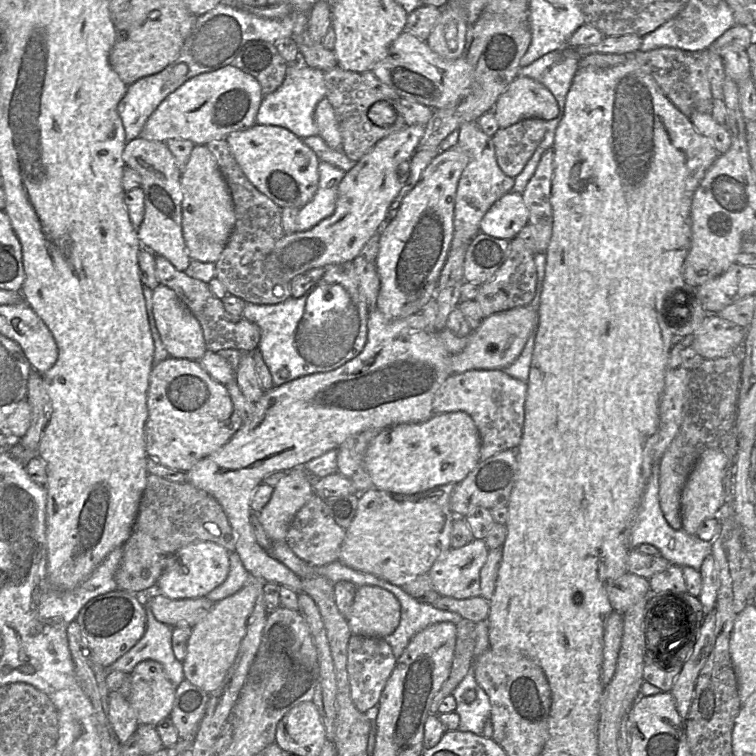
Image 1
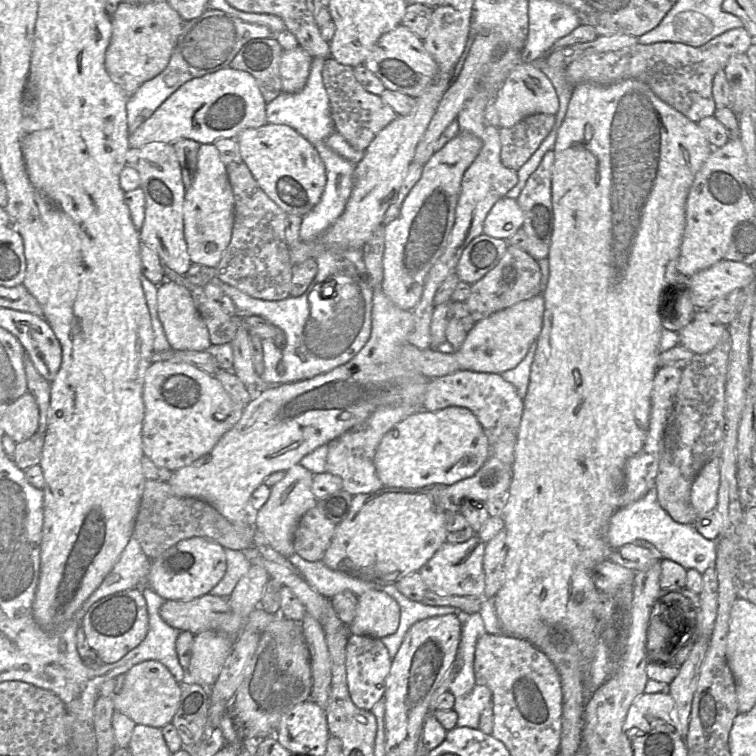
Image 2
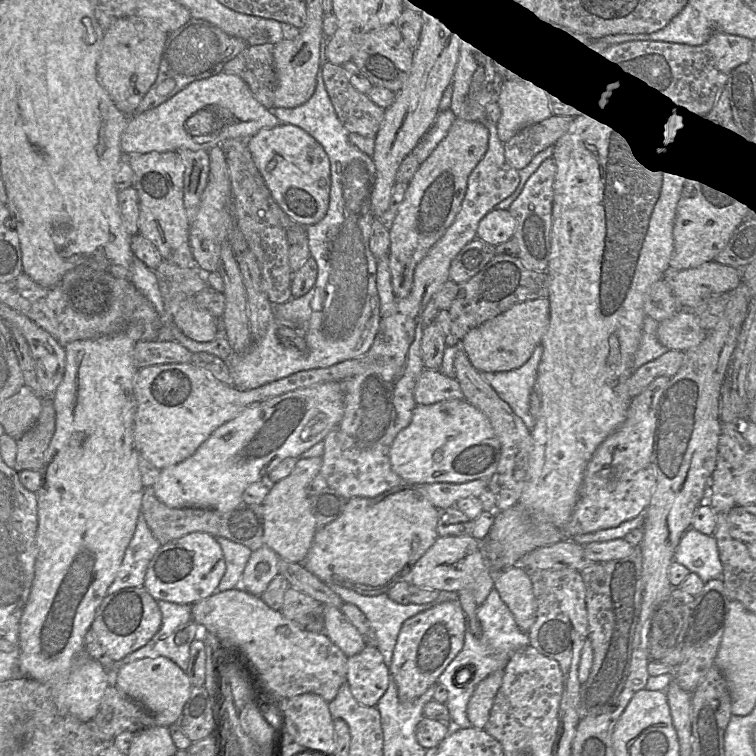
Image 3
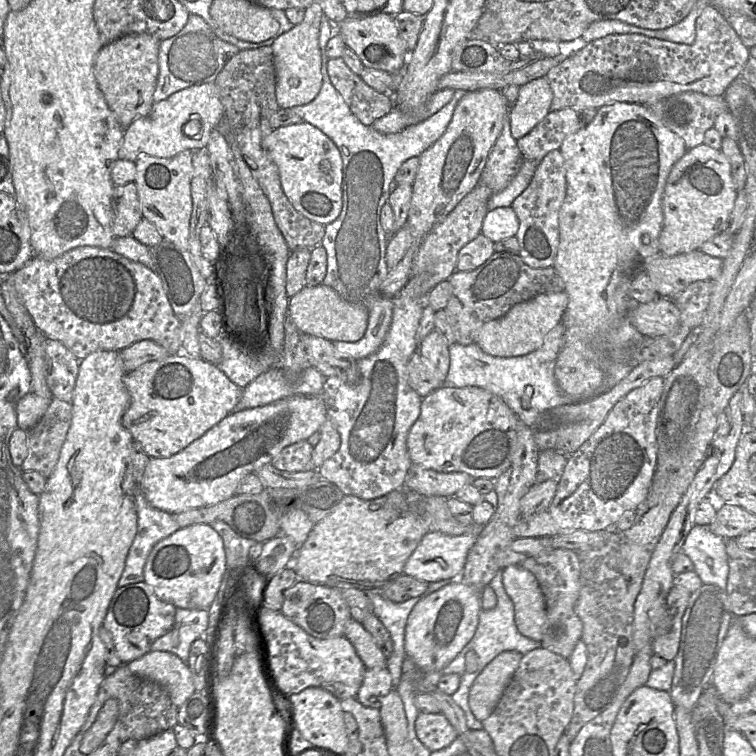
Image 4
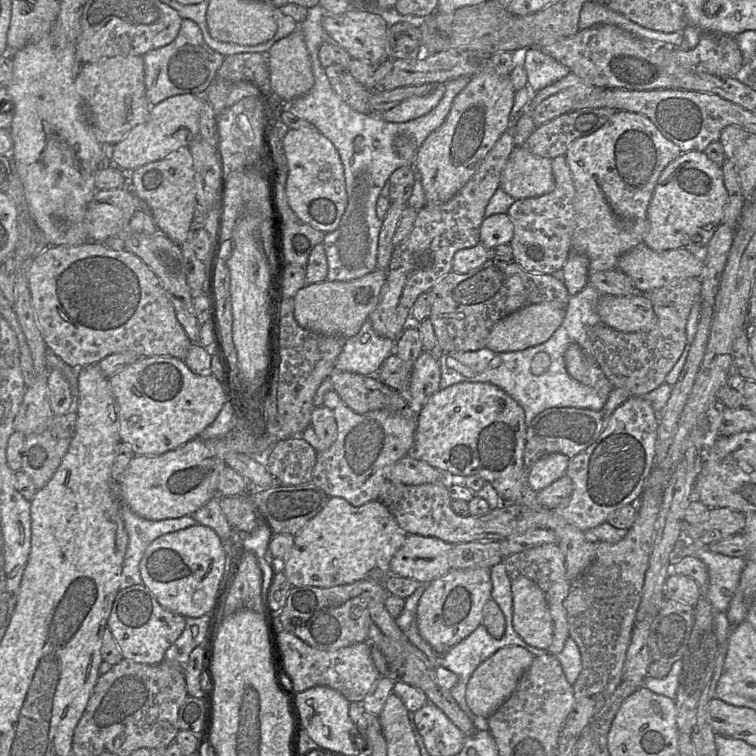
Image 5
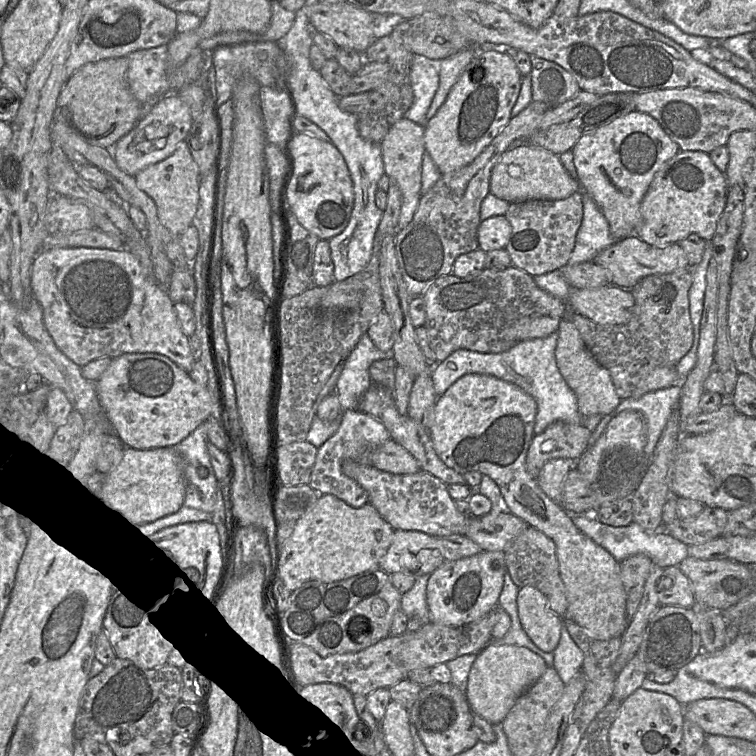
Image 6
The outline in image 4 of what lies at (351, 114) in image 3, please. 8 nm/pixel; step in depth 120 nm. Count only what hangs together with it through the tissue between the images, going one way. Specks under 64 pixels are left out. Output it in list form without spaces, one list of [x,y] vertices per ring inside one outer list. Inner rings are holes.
[[[341,57],[329,59],[327,69],[332,85],[363,125],[370,126],[395,108],[392,95],[368,86]]]

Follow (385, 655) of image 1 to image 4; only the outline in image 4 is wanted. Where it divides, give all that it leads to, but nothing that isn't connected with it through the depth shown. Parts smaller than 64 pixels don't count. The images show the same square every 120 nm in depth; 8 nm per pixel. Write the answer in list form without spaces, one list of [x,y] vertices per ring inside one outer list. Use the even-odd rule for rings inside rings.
[[[386,667],[366,669],[355,698],[363,706],[379,710],[382,699],[392,689],[393,681]]]

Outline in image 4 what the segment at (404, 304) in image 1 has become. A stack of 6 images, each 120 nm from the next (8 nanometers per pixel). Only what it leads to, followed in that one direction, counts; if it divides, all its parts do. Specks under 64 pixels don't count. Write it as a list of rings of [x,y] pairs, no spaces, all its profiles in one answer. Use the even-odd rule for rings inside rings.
[[[487,88],[466,92],[457,104],[446,131],[419,156],[407,218],[411,242],[402,260],[389,270],[382,283],[382,296],[392,299],[406,285],[423,237],[480,183],[488,154],[502,131],[509,109],[510,105],[500,90]]]

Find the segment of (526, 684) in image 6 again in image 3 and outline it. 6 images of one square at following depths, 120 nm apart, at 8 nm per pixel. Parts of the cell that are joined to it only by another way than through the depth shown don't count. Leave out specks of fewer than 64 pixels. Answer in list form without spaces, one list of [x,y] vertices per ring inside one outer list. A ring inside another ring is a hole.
[[[497,670],[484,678],[475,688],[467,706],[467,717],[474,728],[484,730],[503,676],[504,671]]]

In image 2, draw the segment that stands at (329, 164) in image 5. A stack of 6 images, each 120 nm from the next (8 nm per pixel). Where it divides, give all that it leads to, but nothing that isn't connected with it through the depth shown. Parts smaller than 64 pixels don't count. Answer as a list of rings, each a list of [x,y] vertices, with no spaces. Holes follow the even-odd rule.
[[[267,123],[244,130],[236,141],[242,159],[261,189],[286,214],[303,217],[319,202],[326,184],[325,166],[315,147],[296,130]]]

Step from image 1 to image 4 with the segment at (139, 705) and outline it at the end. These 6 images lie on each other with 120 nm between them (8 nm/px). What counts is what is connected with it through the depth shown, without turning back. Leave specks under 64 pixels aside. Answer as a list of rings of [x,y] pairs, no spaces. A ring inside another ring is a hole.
[[[150,651],[127,663],[127,667],[133,674],[161,685],[177,707],[195,692],[187,663],[171,652]]]

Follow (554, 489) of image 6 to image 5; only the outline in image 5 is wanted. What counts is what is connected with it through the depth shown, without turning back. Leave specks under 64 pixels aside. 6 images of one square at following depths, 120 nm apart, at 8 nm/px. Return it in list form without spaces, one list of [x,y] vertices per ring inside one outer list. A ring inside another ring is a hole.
[[[560,453],[546,455],[528,469],[527,480],[530,488],[537,492],[566,474],[569,458]]]

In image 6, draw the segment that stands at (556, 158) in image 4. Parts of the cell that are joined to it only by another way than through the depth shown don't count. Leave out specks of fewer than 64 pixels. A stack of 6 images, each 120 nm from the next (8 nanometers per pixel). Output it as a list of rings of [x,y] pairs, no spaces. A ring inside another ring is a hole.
[[[577,191],[563,200],[529,200],[511,203],[504,215],[511,225],[510,239],[505,249],[512,265],[533,277],[545,274],[562,268],[571,256],[583,217],[581,193]]]

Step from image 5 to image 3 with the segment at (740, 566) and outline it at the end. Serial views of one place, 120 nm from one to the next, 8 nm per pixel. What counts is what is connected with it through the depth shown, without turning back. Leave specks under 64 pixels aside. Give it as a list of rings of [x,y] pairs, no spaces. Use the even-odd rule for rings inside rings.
[[[690,527],[680,538],[673,559],[697,574],[703,583],[713,579],[722,580],[723,567],[713,535],[703,534]]]

